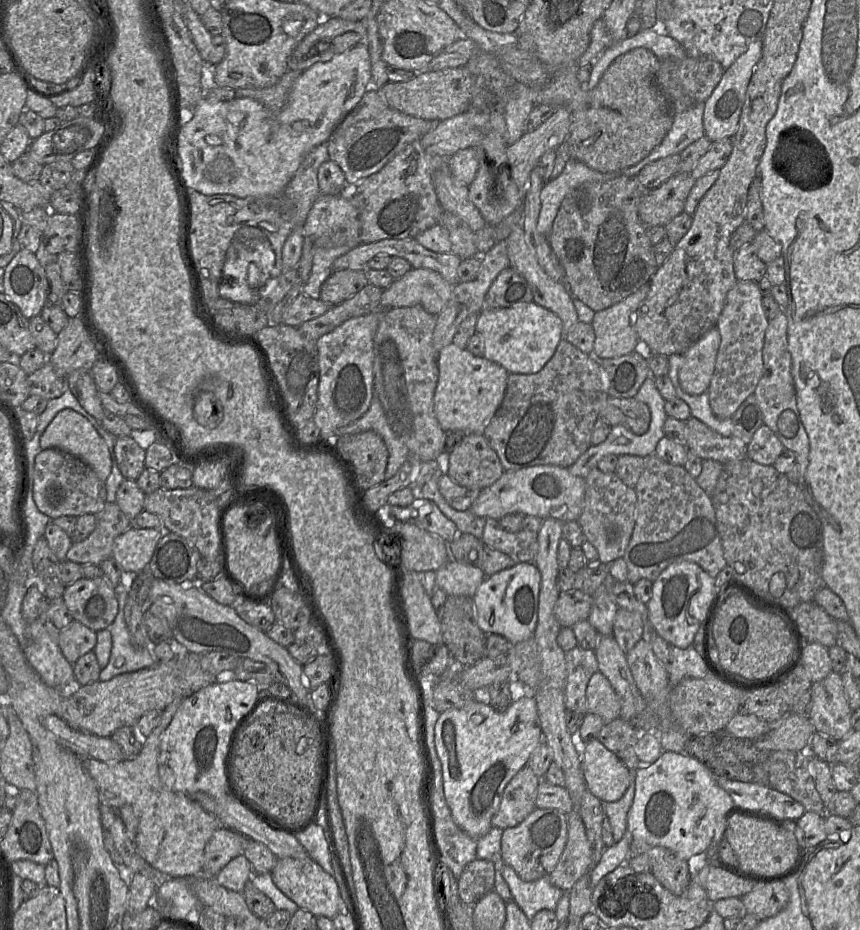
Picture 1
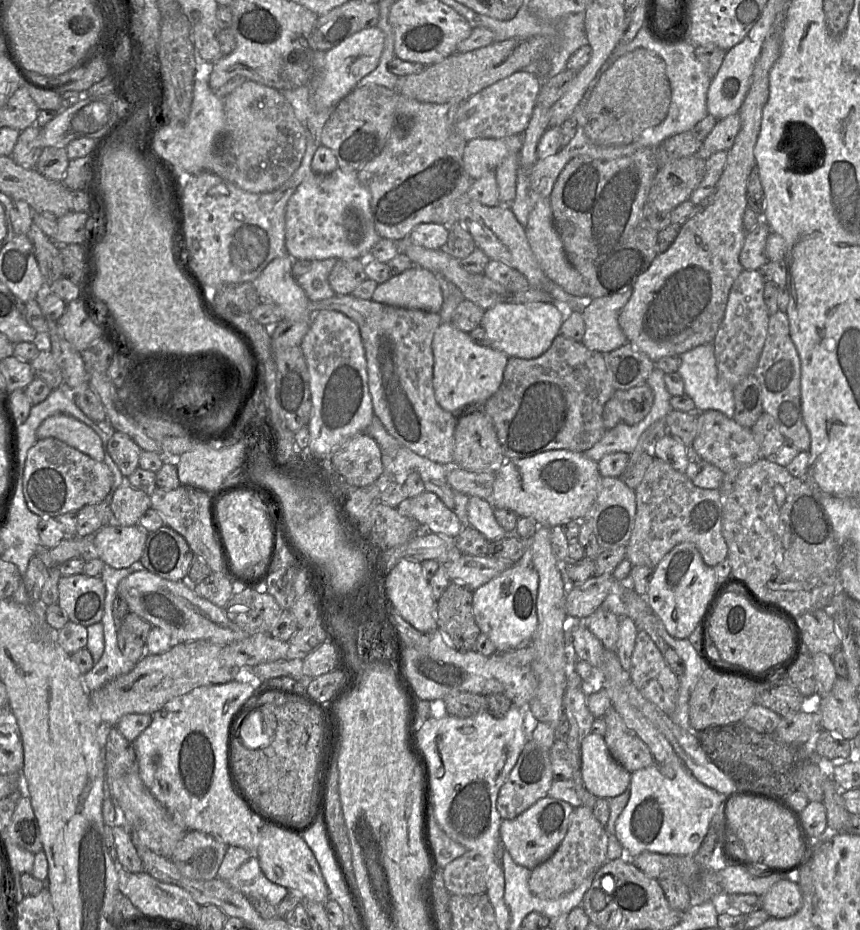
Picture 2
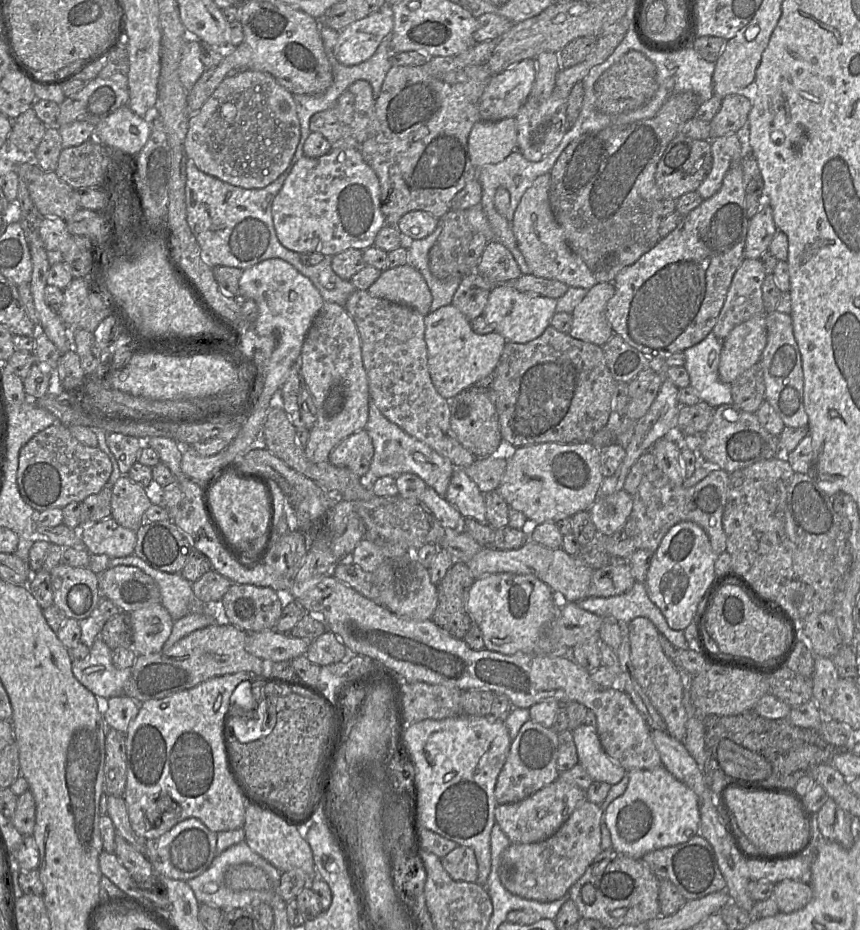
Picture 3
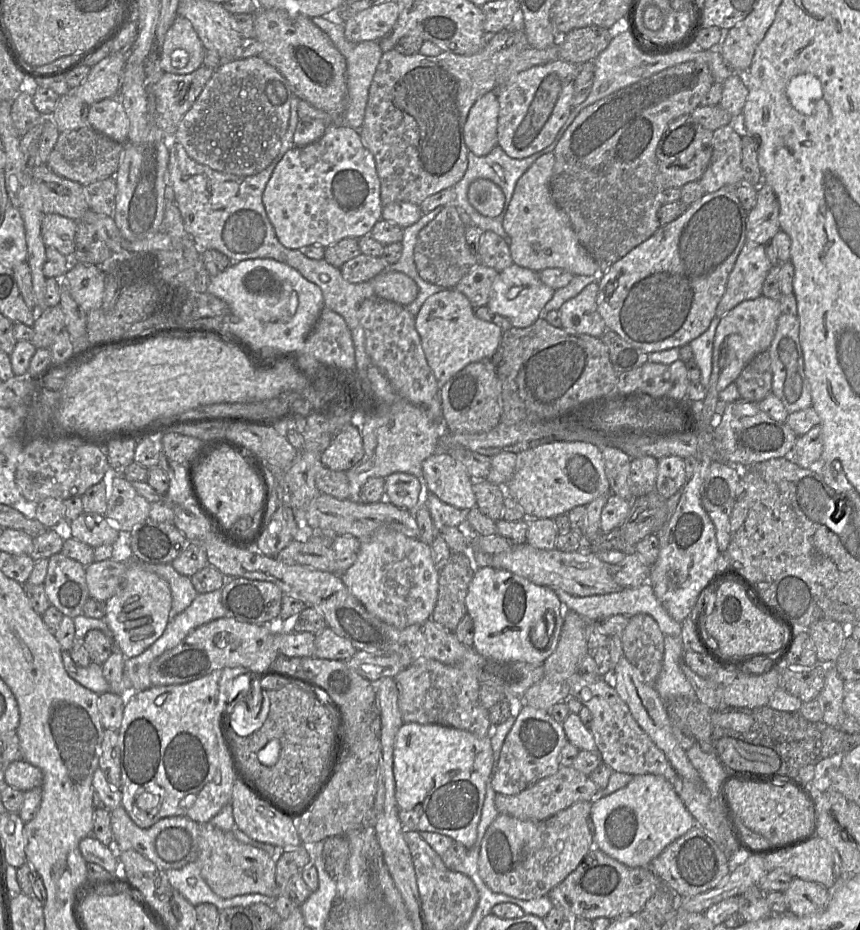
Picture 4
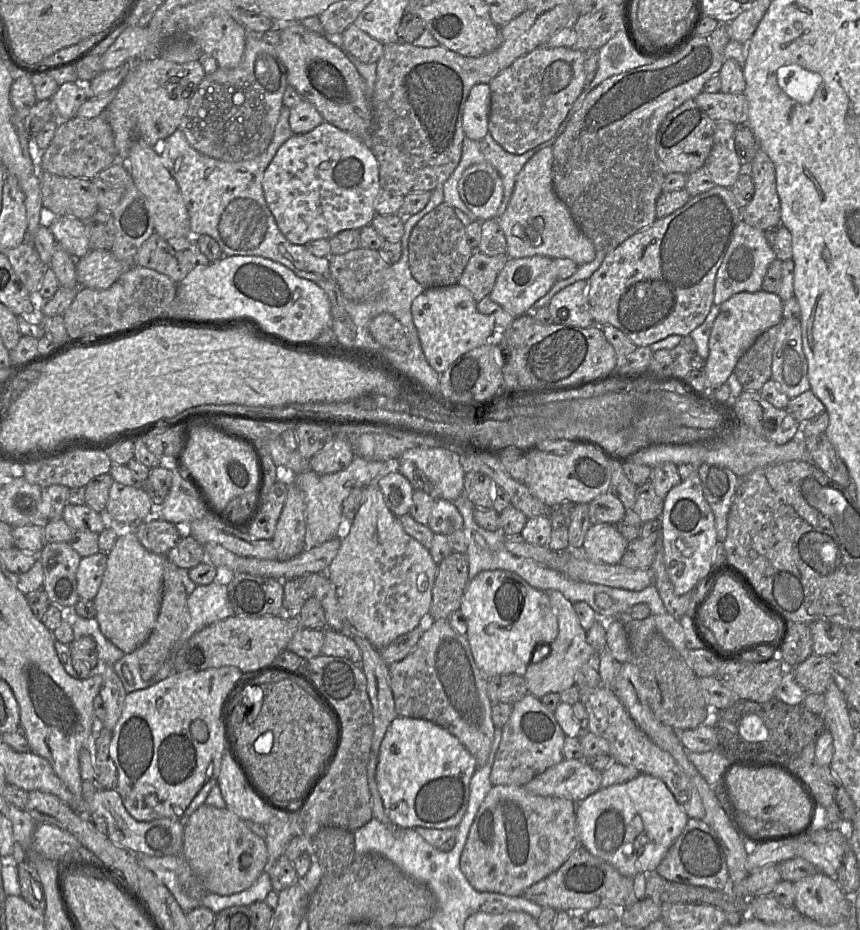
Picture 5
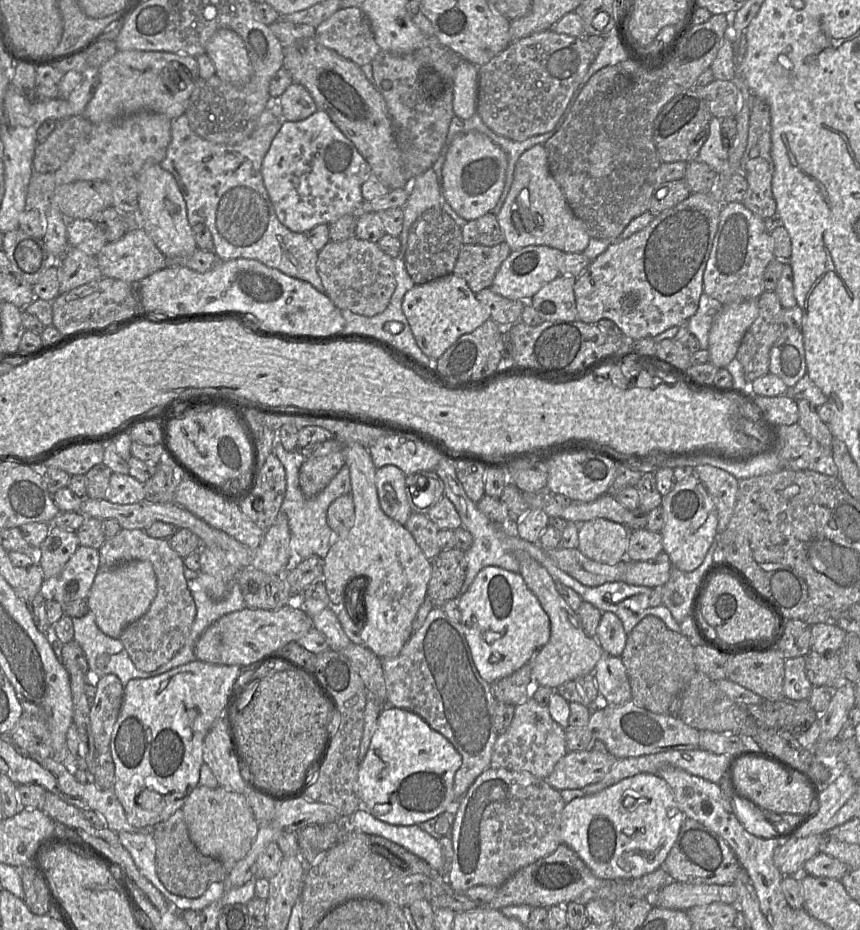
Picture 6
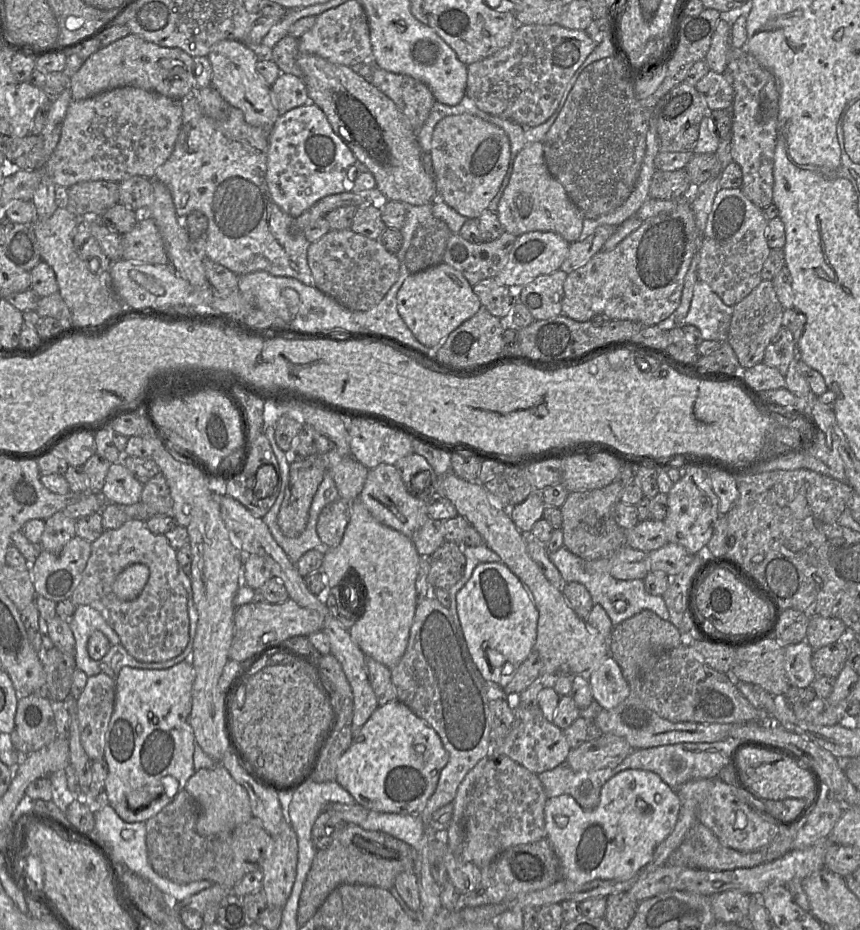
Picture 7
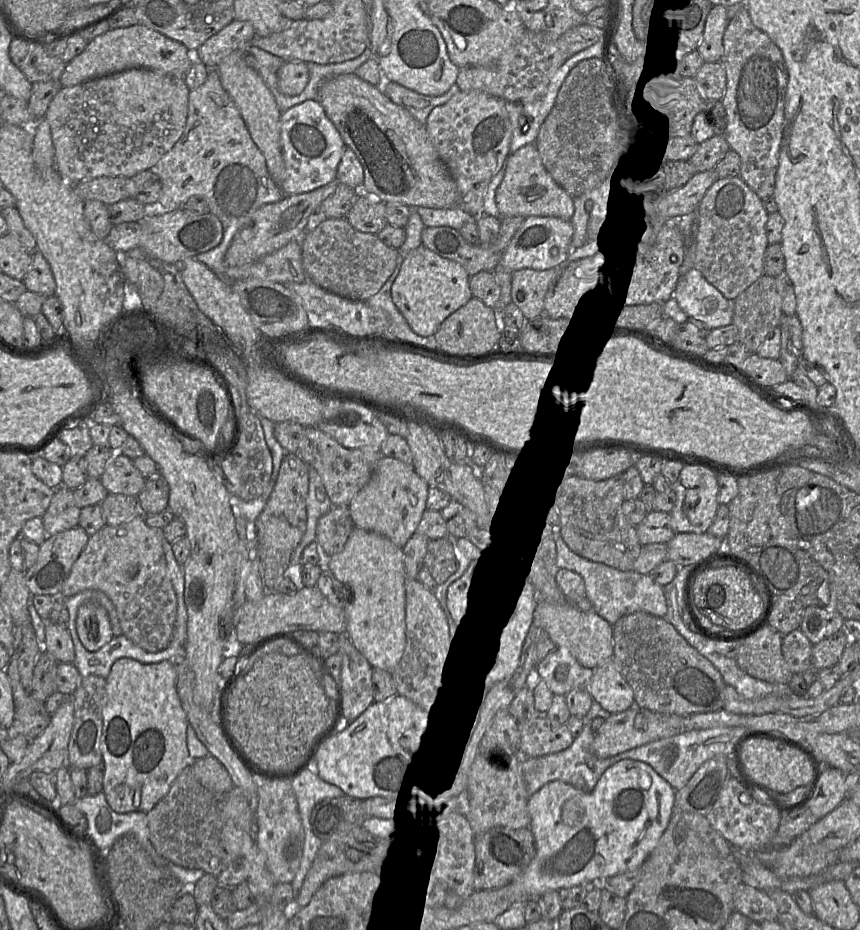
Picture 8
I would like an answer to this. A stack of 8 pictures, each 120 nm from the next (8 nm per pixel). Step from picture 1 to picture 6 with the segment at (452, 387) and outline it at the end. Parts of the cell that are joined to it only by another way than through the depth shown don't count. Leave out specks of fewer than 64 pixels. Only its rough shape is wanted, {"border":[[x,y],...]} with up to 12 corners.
{"border":[[454,273],[415,285],[402,310],[438,359],[490,318]]}

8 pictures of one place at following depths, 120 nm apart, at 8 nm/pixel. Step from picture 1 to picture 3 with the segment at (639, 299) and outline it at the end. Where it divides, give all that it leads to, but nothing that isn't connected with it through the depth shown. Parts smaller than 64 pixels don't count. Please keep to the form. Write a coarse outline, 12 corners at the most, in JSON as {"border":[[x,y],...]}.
{"border":[[597,283],[572,311],[570,336],[603,346],[613,283]]}

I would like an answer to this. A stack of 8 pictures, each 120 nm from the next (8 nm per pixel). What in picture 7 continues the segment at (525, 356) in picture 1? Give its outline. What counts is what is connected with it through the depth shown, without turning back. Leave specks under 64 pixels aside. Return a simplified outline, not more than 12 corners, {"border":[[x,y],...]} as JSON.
{"border":[[553,232],[517,237],[495,277],[525,286],[561,269],[570,243]]}

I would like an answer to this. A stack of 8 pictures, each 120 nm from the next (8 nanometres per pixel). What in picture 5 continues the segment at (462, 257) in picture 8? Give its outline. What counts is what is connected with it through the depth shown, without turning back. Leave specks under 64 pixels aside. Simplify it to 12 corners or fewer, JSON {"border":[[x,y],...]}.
{"border":[[474,250],[458,283],[478,303],[489,296],[508,254]]}

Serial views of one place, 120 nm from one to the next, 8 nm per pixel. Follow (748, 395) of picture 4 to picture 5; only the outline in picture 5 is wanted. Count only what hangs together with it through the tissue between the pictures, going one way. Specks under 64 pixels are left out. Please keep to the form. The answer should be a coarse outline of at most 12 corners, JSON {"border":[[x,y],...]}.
{"border":[[780,324],[762,333],[738,360],[744,391],[760,392],[771,379]]}

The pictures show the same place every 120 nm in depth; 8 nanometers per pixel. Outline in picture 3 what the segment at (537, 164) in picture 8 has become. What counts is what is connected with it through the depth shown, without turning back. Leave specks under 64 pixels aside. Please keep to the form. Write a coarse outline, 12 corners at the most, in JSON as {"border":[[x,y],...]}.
{"border":[[550,173],[523,194],[511,228],[531,274],[569,288],[598,282],[568,246]]}

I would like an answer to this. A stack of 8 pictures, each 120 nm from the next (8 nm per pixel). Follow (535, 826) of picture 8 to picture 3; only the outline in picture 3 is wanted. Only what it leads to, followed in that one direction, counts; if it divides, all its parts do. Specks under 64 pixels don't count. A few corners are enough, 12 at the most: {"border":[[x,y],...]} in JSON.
{"border":[[663,765],[627,773],[603,821],[641,859],[699,833],[693,790]]}

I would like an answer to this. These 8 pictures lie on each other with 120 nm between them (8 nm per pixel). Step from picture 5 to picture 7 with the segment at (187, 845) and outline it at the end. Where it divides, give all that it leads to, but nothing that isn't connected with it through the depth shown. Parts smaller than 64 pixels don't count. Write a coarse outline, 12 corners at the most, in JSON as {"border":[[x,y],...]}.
{"border":[[221,764],[195,771],[185,790],[201,836],[253,817],[246,790]]}

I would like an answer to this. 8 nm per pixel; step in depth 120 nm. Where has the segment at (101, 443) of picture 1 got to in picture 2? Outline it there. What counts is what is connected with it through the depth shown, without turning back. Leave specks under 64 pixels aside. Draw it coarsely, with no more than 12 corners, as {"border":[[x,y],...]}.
{"border":[[70,415],[47,417],[38,440],[56,438],[99,462],[100,436]]}

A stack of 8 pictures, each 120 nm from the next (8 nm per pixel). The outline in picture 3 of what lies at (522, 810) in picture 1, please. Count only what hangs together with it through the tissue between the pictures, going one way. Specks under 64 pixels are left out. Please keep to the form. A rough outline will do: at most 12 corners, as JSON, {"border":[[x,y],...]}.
{"border":[[531,719],[494,788],[519,802],[555,781],[557,732]]}

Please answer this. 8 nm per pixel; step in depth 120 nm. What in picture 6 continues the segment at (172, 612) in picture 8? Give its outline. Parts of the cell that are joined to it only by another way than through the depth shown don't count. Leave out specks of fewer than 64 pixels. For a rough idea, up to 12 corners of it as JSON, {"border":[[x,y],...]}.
{"border":[[122,528],[99,570],[153,566],[157,594],[119,637],[152,672],[183,647],[196,606],[168,540]]}

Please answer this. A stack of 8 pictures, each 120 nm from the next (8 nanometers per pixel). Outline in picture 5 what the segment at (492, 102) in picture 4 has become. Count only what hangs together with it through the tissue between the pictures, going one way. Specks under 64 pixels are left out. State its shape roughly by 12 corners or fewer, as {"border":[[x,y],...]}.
{"border":[[472,87],[465,102],[465,136],[481,140],[488,133],[491,90]]}

